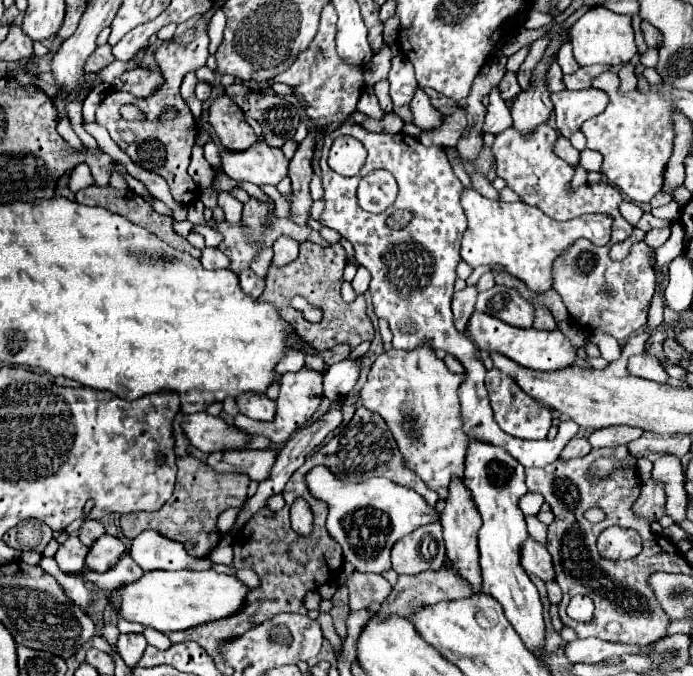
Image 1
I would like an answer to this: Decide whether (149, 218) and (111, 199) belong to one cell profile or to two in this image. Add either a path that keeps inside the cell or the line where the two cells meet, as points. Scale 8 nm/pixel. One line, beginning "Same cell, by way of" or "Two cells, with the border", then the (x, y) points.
Same cell, by way of (131, 210)

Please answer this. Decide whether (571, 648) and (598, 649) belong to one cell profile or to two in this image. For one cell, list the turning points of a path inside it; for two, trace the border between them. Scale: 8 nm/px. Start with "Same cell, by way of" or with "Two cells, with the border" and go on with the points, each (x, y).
Same cell, by way of (584, 649)

